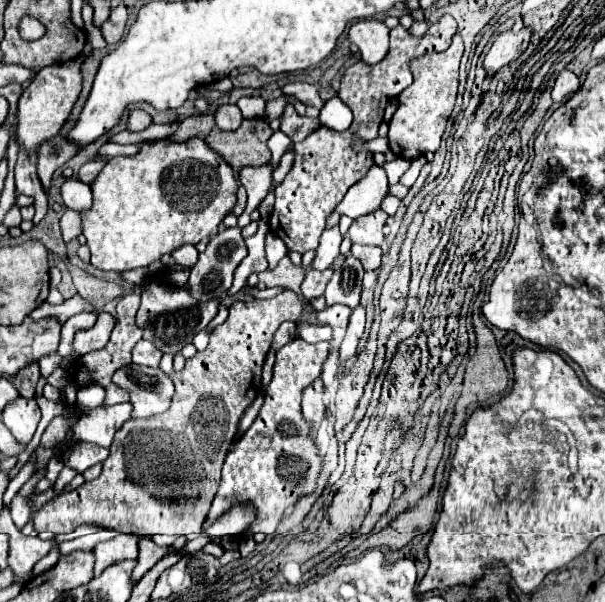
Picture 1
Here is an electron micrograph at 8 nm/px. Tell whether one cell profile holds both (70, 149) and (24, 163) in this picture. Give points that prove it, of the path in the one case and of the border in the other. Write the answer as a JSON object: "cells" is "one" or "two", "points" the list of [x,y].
{"cells":"two","points":[[36,157],[38,177],[41,180],[41,183],[45,191],[47,192]]}

